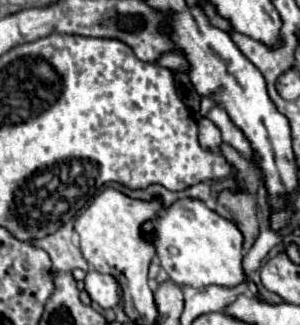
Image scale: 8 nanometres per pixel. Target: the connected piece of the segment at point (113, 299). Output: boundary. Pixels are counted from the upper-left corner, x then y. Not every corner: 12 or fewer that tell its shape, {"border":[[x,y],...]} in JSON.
{"border":[[90,270],[84,282],[102,308],[120,304],[114,276]]}

